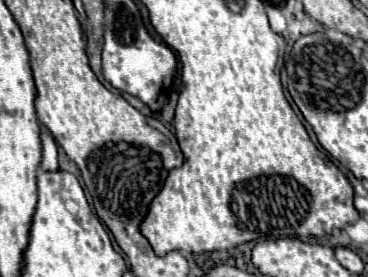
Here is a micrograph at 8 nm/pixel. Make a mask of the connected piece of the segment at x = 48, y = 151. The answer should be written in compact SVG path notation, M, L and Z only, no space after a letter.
M40 124L40 138L42 138L42 164L40 168L46 172L56 172L58 170L58 146L52 138L52 134Z

